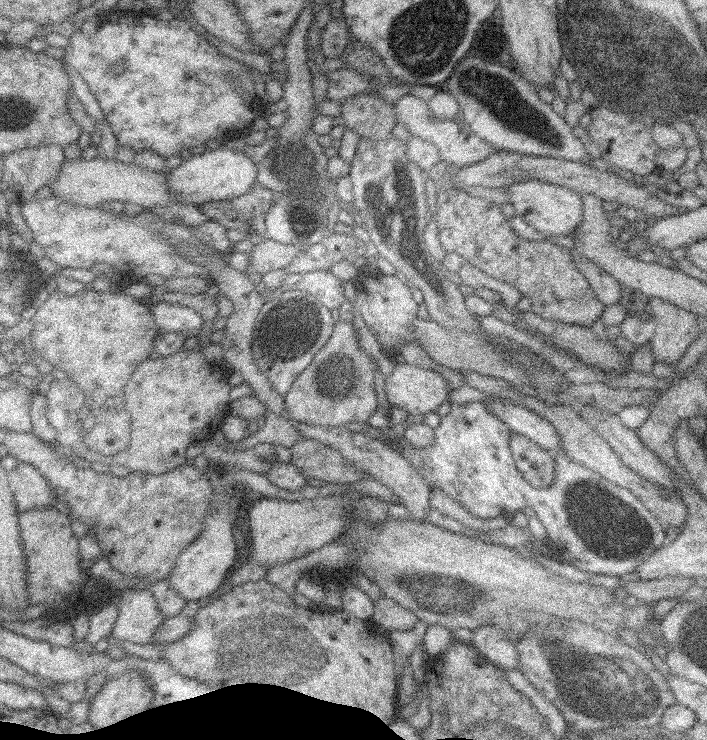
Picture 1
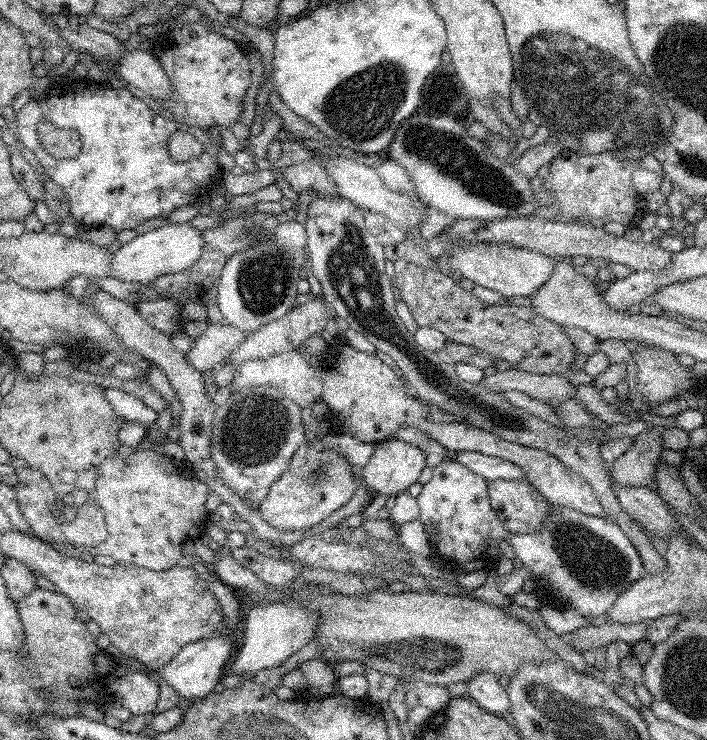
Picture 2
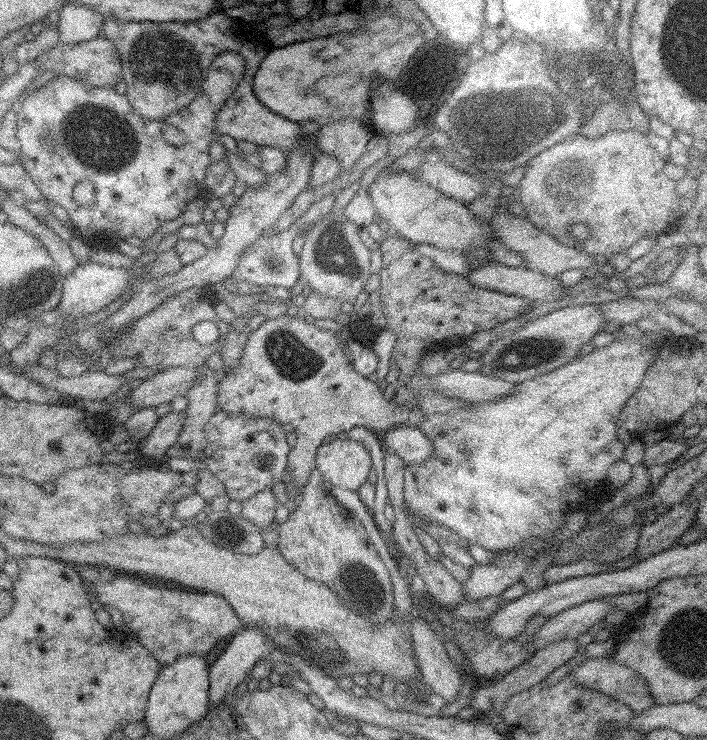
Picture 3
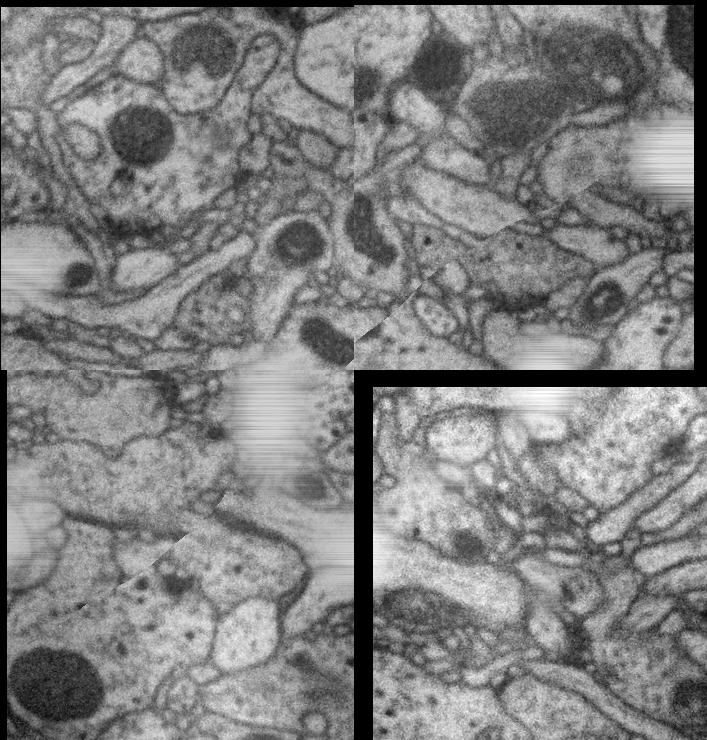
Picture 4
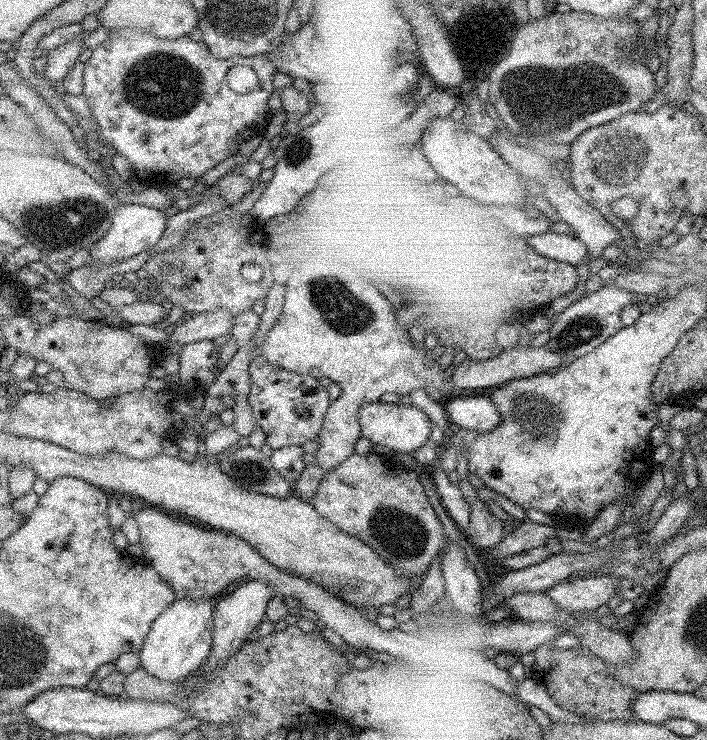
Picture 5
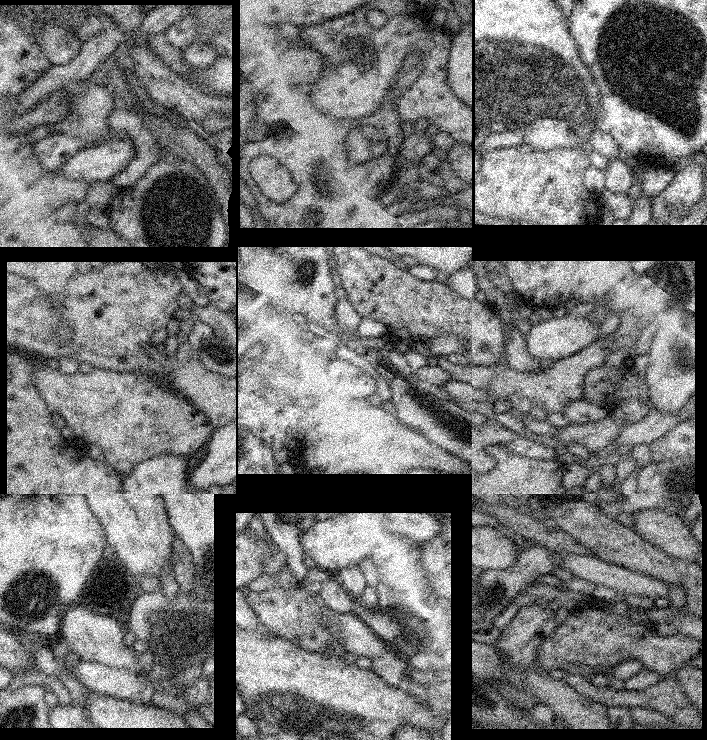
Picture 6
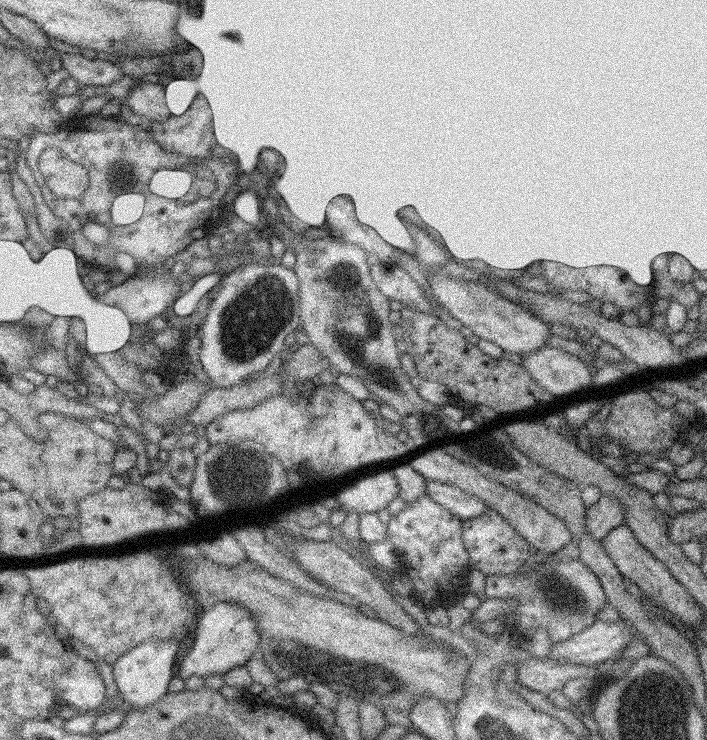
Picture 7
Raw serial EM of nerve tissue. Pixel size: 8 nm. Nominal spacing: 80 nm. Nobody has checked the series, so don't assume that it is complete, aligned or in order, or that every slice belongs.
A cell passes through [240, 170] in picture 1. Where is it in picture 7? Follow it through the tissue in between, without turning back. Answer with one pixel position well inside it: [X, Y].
[138, 300]

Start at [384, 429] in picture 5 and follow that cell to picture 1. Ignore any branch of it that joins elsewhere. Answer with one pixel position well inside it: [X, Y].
[414, 390]

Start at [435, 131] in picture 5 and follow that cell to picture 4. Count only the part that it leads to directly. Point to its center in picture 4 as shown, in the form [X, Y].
[477, 209]

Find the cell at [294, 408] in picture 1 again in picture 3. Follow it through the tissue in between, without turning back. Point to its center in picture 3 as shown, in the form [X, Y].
[261, 509]

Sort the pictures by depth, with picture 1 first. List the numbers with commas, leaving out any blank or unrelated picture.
1, 2, 7, 6, 4, 3, 5

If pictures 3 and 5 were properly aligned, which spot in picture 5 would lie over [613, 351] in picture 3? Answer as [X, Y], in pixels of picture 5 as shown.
[651, 322]

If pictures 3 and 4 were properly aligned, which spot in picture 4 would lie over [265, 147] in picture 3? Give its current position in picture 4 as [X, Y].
[297, 124]

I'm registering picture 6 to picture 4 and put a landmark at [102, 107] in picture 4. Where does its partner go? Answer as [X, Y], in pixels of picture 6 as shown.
[294, 145]

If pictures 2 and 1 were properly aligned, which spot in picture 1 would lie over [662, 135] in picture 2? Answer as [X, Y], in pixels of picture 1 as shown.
[699, 99]

